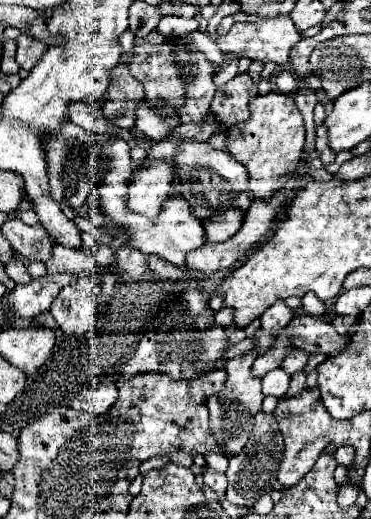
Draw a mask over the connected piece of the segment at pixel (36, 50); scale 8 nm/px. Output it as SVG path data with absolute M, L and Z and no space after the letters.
M20 35L18 37L18 55L16 61L22 69L30 71L42 57L46 49L46 43L40 43L40 39L32 39L32 35Z

